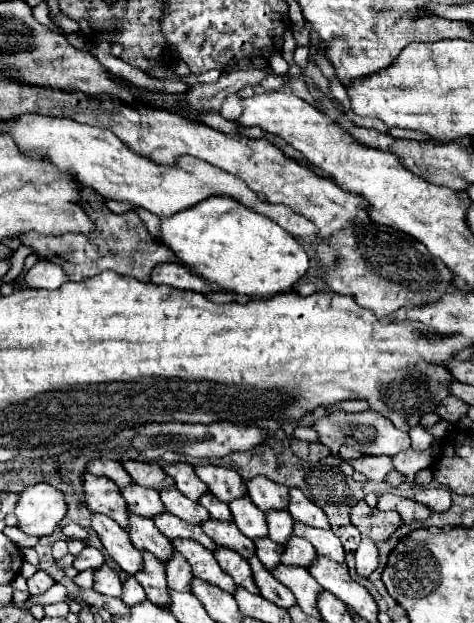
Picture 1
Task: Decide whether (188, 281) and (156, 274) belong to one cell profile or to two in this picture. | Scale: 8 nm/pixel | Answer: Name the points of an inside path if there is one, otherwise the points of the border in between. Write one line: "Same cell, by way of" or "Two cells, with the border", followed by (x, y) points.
Same cell, by way of (171, 279)

